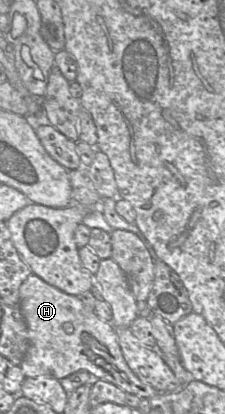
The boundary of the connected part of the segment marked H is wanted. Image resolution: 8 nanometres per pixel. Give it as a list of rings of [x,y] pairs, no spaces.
[[[30,274],[27,277],[27,279],[21,284],[21,286],[19,288],[19,297],[20,297],[21,312],[22,312],[23,318],[26,322],[28,336],[29,336],[28,350],[27,350],[22,362],[19,364],[21,370],[26,378],[36,378],[39,376],[46,376],[46,377],[52,377],[52,378],[60,381],[62,378],[65,378],[77,371],[87,370],[90,373],[92,373],[95,376],[95,378],[111,382],[114,385],[121,388],[122,390],[124,390],[125,392],[135,394],[142,398],[150,398],[151,396],[154,396],[158,393],[163,393],[163,392],[159,392],[153,386],[151,386],[147,383],[143,383],[136,376],[136,374],[128,366],[128,364],[123,356],[121,347],[118,342],[118,337],[117,337],[117,334],[115,332],[113,325],[99,319],[98,316],[95,314],[95,312],[91,312],[90,310],[88,310],[77,296],[72,296],[72,295],[66,294],[65,292],[62,292],[61,290],[57,289],[56,287],[46,283],[40,277],[36,276],[35,274]]]

